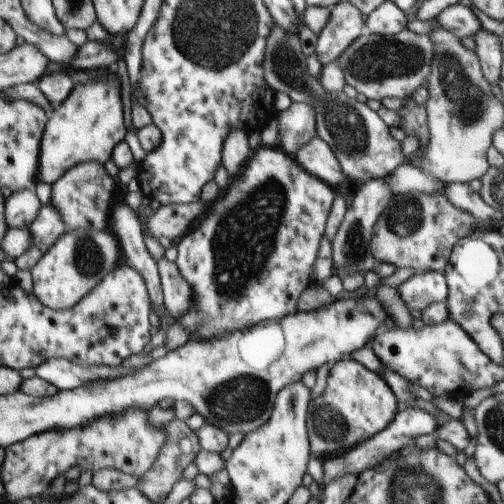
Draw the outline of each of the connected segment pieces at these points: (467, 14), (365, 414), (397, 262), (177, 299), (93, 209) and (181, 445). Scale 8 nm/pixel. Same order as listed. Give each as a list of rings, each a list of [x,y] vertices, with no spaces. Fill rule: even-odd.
[[[458,3],[452,5],[435,18],[434,27],[440,25],[446,30],[457,34],[460,38],[465,36],[474,37],[477,32],[481,31],[481,23],[476,17],[476,14],[470,7]]]
[[[349,357],[329,367],[326,388],[320,397],[312,400],[307,414],[307,433],[311,444],[307,472],[316,481],[320,491],[327,484],[323,469],[325,461],[342,455],[356,447],[356,444],[383,431],[395,419],[400,408],[390,385],[360,362]]]
[[[404,193],[401,195],[392,195],[390,204],[380,215],[376,226],[374,227],[373,237],[371,240],[372,254],[379,262],[394,264],[396,268],[414,268],[418,273],[424,273],[428,270],[443,270],[447,266],[450,255],[452,254],[455,244],[460,239],[471,235],[474,231],[492,231],[491,223],[485,223],[473,214],[458,208],[451,203],[446,195],[440,193],[429,195],[426,193]]]
[[[165,258],[156,262],[161,276],[165,310],[175,320],[179,319],[193,306],[193,288],[175,262]]]
[[[80,163],[67,170],[67,174],[52,185],[50,204],[58,211],[67,226],[66,230],[83,228],[106,232],[109,230],[108,220],[111,220],[110,206],[114,200],[114,186],[114,180],[106,174],[100,163]]]
[[[172,419],[164,426],[167,433],[167,444],[160,451],[159,458],[155,460],[154,466],[146,474],[139,478],[136,488],[142,489],[144,494],[152,499],[153,503],[162,503],[170,494],[172,486],[182,479],[182,472],[194,460],[196,460],[202,445],[199,443],[198,432],[192,430],[185,420]]]

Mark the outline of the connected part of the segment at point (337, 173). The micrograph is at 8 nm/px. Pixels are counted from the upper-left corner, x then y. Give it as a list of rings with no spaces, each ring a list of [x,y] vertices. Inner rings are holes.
[[[316,136],[308,144],[297,149],[296,162],[312,176],[323,180],[331,187],[347,180],[335,152],[320,137]]]

